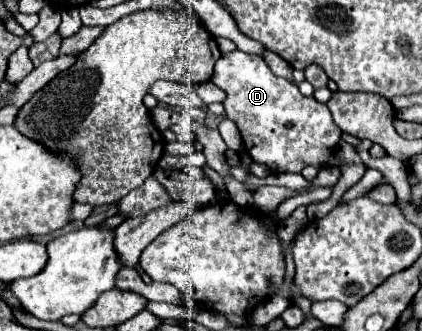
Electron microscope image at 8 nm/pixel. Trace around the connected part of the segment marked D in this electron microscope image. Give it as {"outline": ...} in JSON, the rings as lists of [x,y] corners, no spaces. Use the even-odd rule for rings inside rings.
{"outline":[[[240,50],[222,54],[222,58],[216,62],[212,82],[226,92],[226,116],[238,126],[244,140],[244,148],[254,162],[266,164],[272,172],[300,172],[308,164],[318,168],[328,164],[328,158],[334,154],[334,148],[342,136],[342,130],[332,120],[328,106],[316,102],[312,96],[302,96],[294,82],[274,76],[272,70],[266,66],[264,58],[254,58],[250,54],[242,54]]]}

